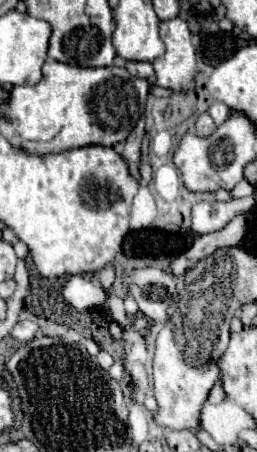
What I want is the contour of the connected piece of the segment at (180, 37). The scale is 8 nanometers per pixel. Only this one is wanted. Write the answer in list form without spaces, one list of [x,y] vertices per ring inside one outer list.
[[[180,16],[166,20],[160,24],[160,38],[166,44],[166,52],[152,62],[156,72],[154,84],[172,92],[196,90],[197,49],[188,24]]]

